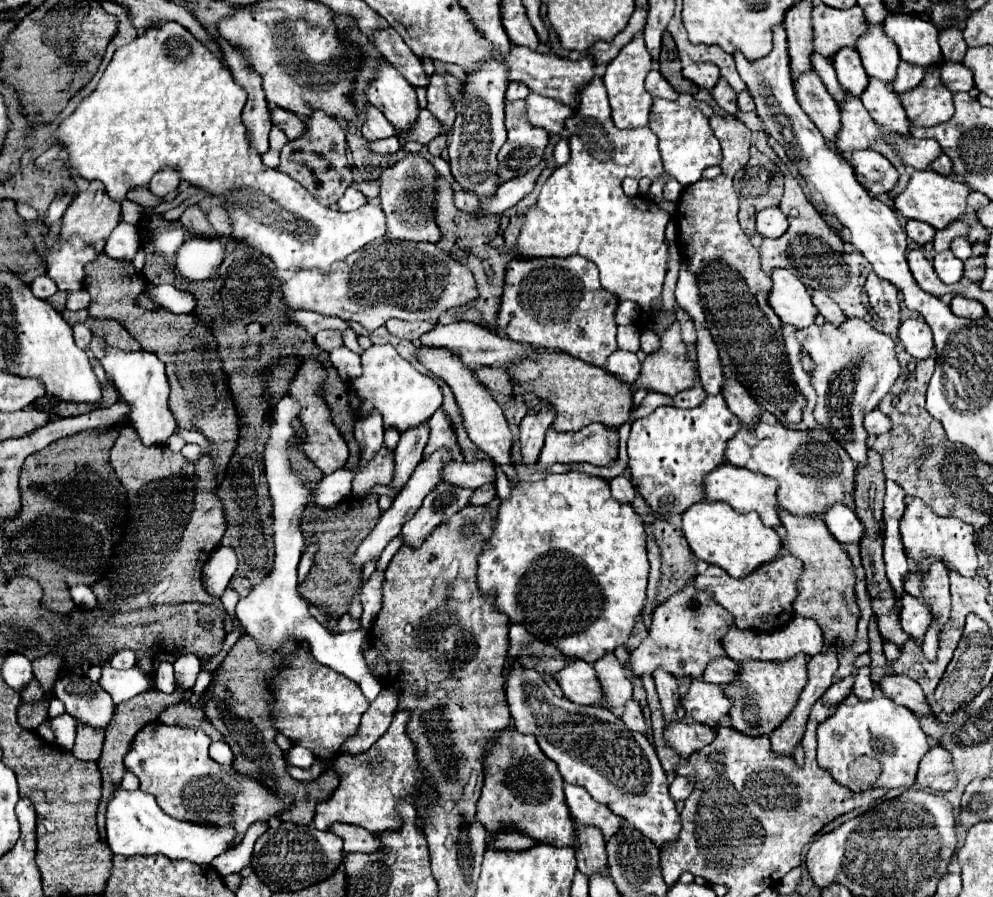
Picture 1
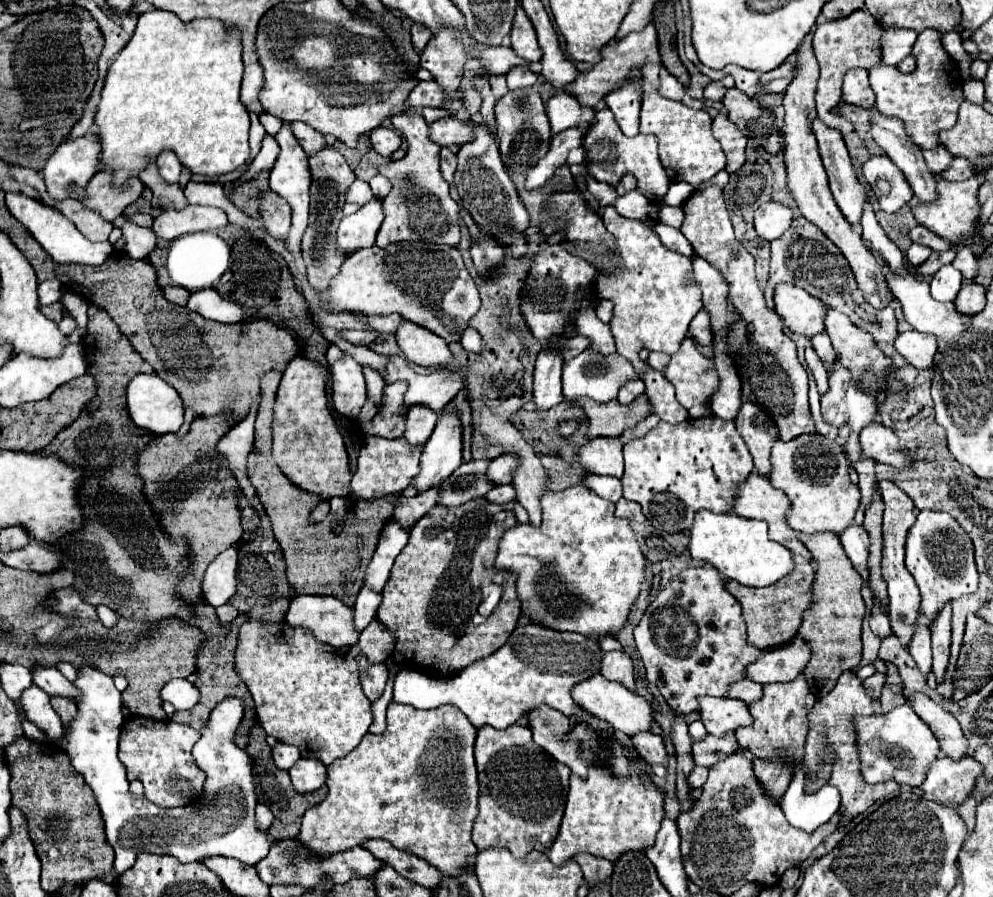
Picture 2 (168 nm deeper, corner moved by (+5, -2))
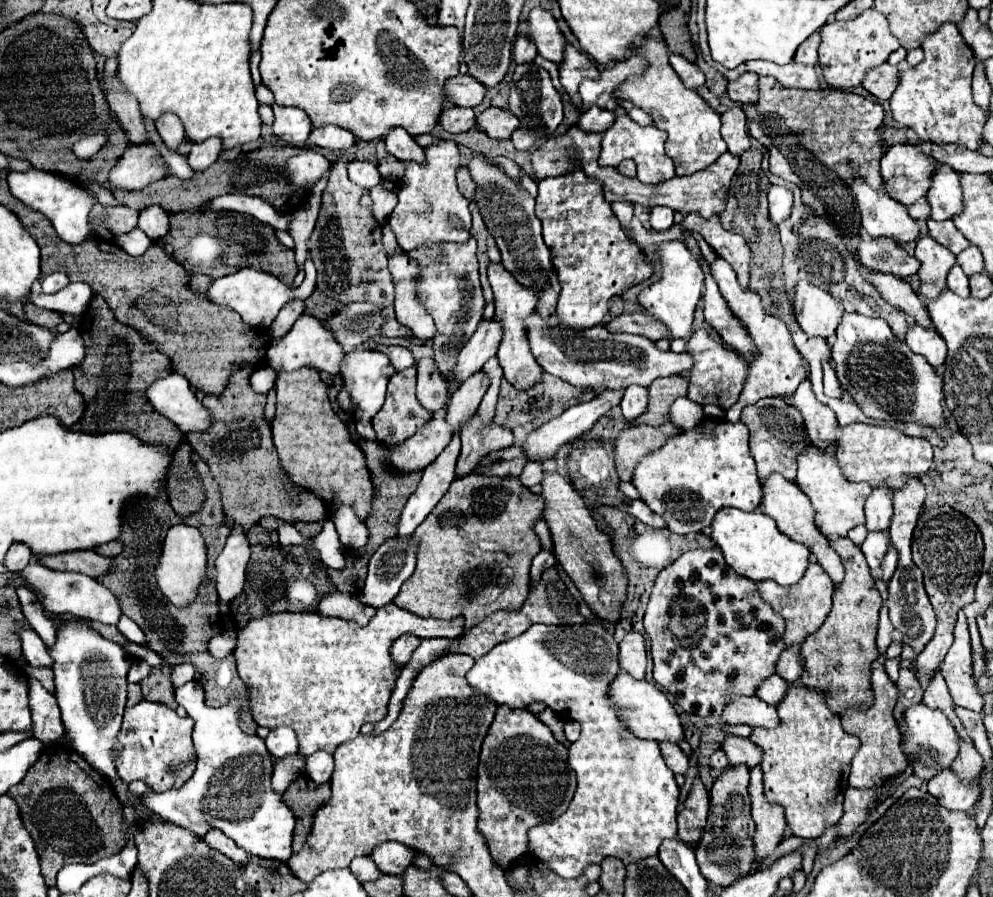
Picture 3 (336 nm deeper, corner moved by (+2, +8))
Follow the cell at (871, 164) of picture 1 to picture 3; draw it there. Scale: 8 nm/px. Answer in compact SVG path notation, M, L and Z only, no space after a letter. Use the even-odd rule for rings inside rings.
M894 144L880 160L884 190L904 206L914 204L926 196L930 188L930 174L936 160L928 158L920 146Z

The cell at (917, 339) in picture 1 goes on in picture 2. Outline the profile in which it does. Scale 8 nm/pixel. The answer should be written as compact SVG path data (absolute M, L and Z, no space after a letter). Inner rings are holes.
M909 330L897 336L895 348L911 366L925 370L933 366L933 356L937 352L937 340L931 334Z

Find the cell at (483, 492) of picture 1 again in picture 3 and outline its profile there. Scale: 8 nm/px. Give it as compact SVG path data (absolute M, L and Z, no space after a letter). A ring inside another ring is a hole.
M528 462L526 468L522 470L522 474L518 476L520 484L526 486L526 488L532 488L532 486L538 486L540 480L542 480L542 464L532 464Z

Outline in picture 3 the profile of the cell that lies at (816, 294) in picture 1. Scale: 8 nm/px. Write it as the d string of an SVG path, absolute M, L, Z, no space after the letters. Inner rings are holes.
M844 314L836 328L836 342L832 346L832 362L838 374L840 384L852 394L862 412L876 420L902 420L902 422L920 422L924 426L938 428L946 416L944 392L942 392L942 376L934 372L934 368L926 362L924 356L916 356L910 348L896 340L890 326L882 318L866 318L862 314Z

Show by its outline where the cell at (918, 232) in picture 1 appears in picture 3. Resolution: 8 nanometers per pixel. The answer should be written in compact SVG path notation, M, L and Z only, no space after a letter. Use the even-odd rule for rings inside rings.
M928 220L928 232L930 232L930 236L938 242L938 244L942 244L942 246L946 246L952 254L960 254L964 248L966 248L966 244L970 244L956 228L954 228L954 222L952 220L944 220L944 222L936 222L936 220Z

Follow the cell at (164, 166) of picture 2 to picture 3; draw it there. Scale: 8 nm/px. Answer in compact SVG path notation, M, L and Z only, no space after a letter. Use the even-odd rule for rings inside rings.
M164 114L158 122L156 122L156 130L162 136L164 144L168 146L168 150L172 152L180 152L184 148L184 126L178 120L178 116L174 114Z

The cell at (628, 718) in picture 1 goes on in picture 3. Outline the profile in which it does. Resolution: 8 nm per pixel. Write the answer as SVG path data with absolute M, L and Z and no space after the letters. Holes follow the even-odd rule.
M660 742L660 752L662 758L666 760L666 764L670 766L672 772L678 774L686 774L686 766L688 766L688 758L682 752L682 748L678 744L670 744L670 742Z

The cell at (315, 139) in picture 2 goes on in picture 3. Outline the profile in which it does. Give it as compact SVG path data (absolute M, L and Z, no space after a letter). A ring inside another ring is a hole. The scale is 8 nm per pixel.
M326 124L322 128L312 128L308 142L312 146L320 146L320 148L340 152L340 150L348 150L356 142L356 138L344 128L338 128L334 124Z

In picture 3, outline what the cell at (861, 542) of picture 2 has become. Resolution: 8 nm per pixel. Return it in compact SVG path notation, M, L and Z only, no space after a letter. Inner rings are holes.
M868 532L866 540L860 544L860 550L870 568L880 568L886 548L888 548L888 536L884 532Z

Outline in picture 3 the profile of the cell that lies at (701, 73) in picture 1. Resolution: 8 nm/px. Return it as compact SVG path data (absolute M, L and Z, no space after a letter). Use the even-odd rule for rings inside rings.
M744 72L740 74L736 80L728 82L728 96L730 100L734 102L754 102L758 96L756 96L756 82L758 82L758 76L756 74L750 74L750 72Z

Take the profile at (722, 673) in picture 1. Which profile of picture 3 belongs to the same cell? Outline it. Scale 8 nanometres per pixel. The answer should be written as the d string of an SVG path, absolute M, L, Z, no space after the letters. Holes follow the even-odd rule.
M768 676L766 680L762 680L762 684L758 686L758 692L756 692L756 696L760 698L760 700L764 700L766 704L770 704L770 706L774 706L774 704L778 704L778 700L782 700L782 696L786 694L786 688L788 688L790 684L786 682L786 680L782 680L780 676Z

